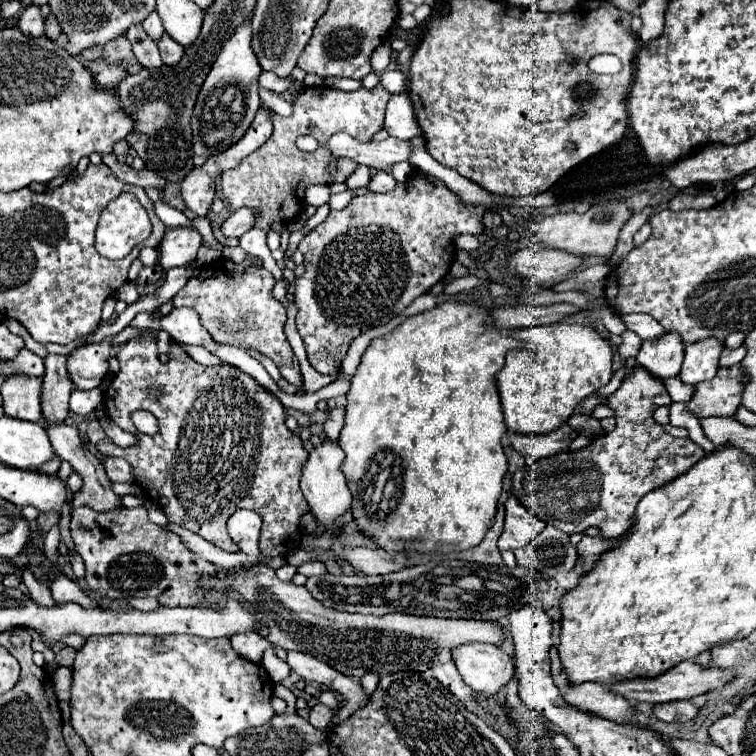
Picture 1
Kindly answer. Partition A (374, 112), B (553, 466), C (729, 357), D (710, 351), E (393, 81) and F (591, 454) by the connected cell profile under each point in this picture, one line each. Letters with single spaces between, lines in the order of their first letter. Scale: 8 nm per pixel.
A
B F
C
D
E

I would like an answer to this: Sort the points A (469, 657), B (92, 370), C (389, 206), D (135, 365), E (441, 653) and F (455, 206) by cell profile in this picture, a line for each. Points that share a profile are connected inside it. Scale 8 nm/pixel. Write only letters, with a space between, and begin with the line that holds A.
A
B
C F
D
E

